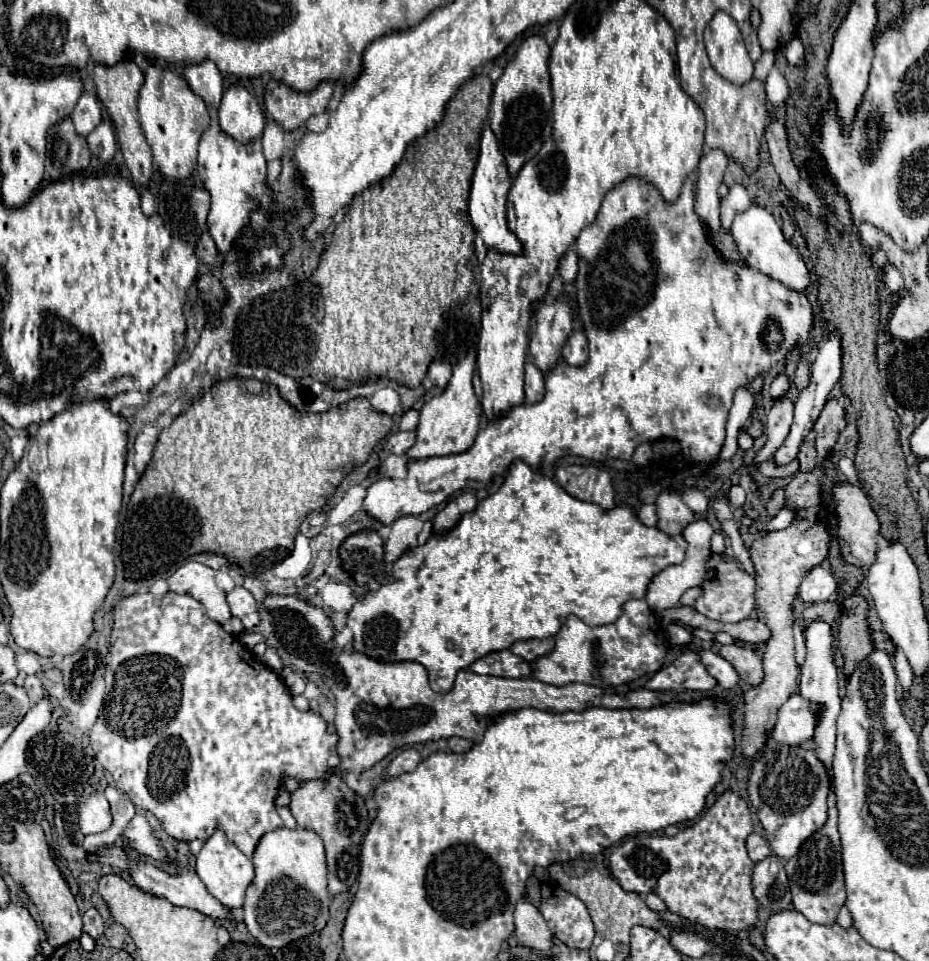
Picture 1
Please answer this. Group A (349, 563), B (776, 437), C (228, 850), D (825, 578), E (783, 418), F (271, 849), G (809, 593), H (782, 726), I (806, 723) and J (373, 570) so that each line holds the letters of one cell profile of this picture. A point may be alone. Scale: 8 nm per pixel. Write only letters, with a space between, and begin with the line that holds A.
A J
B E
C
D G
F
H I

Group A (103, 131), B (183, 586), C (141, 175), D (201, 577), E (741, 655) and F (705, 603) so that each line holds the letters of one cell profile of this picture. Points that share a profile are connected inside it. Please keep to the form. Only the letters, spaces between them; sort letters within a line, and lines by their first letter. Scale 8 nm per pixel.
A
B D
C
E
F

